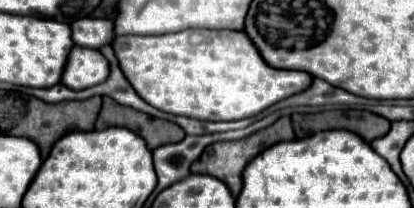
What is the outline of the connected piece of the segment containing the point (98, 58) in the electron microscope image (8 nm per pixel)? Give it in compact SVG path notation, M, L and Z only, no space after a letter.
M73 46L63 68L61 84L69 86L71 90L83 90L107 80L107 74L109 66L99 50Z

